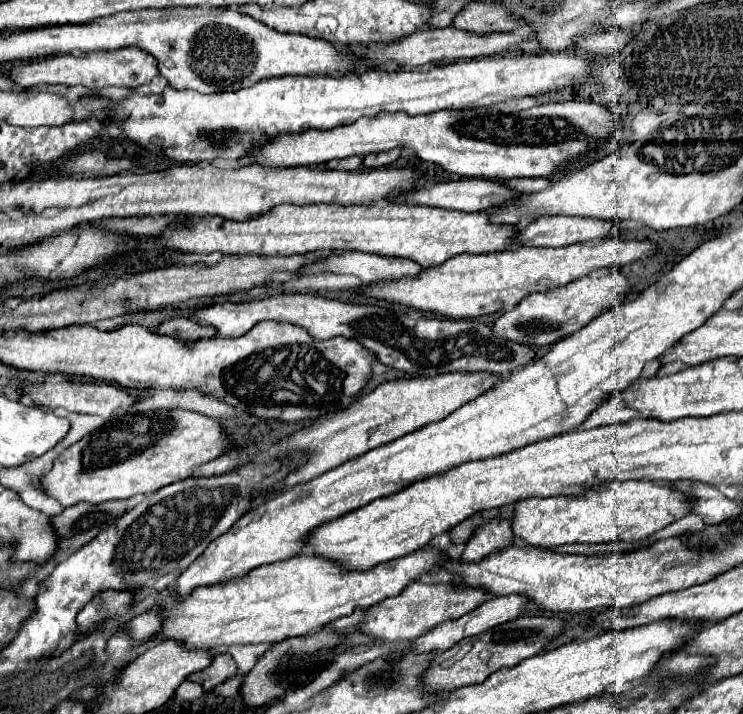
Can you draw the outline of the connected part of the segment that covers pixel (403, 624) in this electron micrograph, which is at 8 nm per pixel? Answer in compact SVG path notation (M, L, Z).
M412 583L408 585L400 595L390 597L366 613L370 615L362 623L362 631L384 639L384 641L396 641L396 639L418 639L436 625L444 621L454 621L476 607L480 607L488 599L488 591L480 587L468 587L468 585L456 585L456 583L434 583L434 585L424 585L424 583Z

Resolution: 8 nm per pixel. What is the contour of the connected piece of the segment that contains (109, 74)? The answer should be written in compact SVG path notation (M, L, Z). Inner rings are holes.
M126 47L122 51L94 51L86 53L82 57L74 57L70 53L42 59L36 63L18 65L12 69L10 77L20 89L30 89L38 85L84 85L88 89L102 89L102 87L142 87L148 85L158 75L158 69L154 67L154 59L146 55L144 51L138 51L136 47Z

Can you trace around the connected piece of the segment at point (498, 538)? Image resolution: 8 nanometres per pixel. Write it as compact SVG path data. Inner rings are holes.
M494 519L476 531L476 535L466 543L466 549L460 559L464 563L478 563L492 553L508 549L512 543L514 533L510 523L506 519Z

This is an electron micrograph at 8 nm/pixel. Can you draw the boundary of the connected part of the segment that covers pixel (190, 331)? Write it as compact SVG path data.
M176 317L176 319L168 319L168 321L162 321L156 329L156 333L160 335L172 335L172 337L178 337L182 341L196 341L196 339L206 339L206 337L214 337L214 329L212 327L206 327L206 325L198 325L196 321L192 319L186 319L186 317Z

